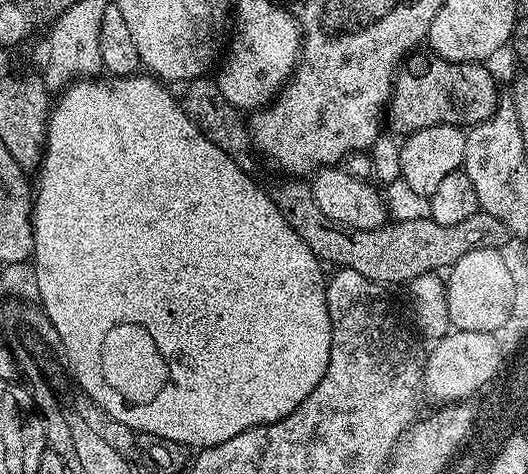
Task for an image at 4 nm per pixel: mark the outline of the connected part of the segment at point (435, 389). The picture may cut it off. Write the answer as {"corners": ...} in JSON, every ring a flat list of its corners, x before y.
{"corners":[[454,328,436,342,433,350,428,350,425,360,424,392,442,406,459,401,469,401,484,385,489,385,497,377,501,364,507,358,501,353,494,334,483,331,463,331]]}

